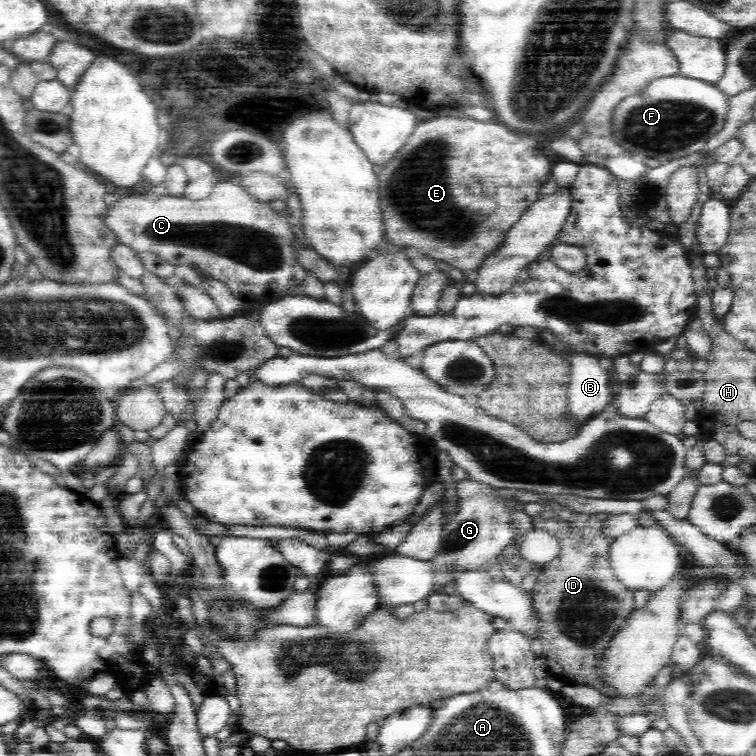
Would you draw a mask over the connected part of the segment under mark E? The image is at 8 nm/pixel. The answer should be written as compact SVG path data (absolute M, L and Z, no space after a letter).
M460 113L446 114L445 116L433 117L423 123L418 123L413 130L412 136L406 144L395 154L392 160L382 165L382 172L377 175L379 183L379 207L383 216L385 239L389 244L398 246L414 246L422 250L422 254L432 257L437 261L443 261L451 266L459 268L464 273L473 276L481 262L502 244L506 233L521 219L522 213L534 204L538 198L538 190L549 181L552 168L550 158L544 156L538 150L538 144L532 136L522 136L518 132L508 130L502 122L477 121L471 117L464 117Z

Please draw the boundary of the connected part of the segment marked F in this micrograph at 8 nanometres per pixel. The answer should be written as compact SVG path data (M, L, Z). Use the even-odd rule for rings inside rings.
M680 74L651 80L642 92L626 96L614 110L619 150L644 150L646 156L658 158L661 163L701 151L708 139L723 129L729 97L717 83Z

